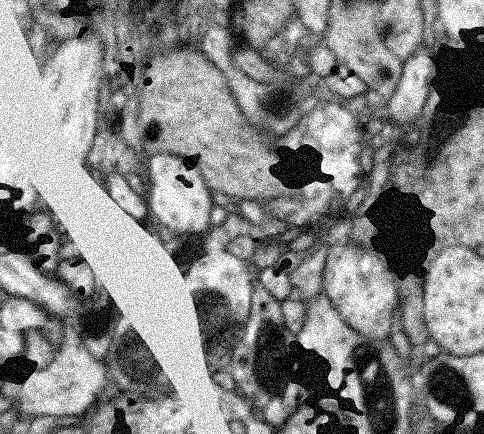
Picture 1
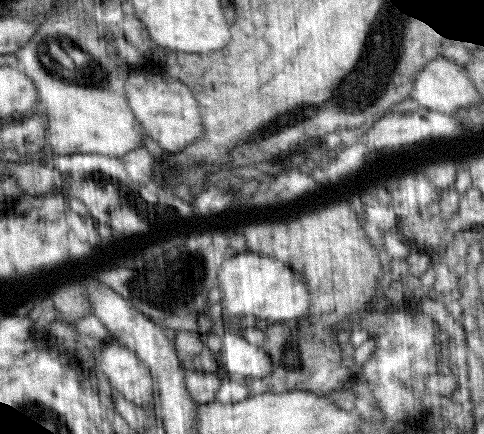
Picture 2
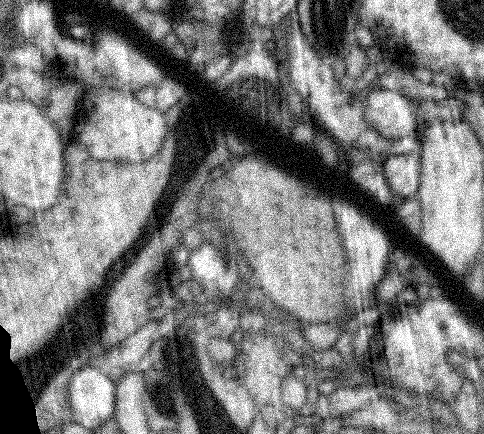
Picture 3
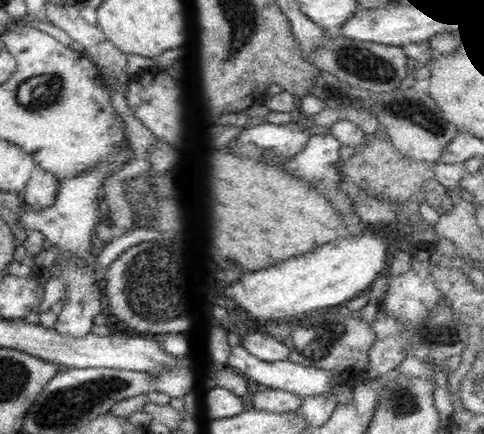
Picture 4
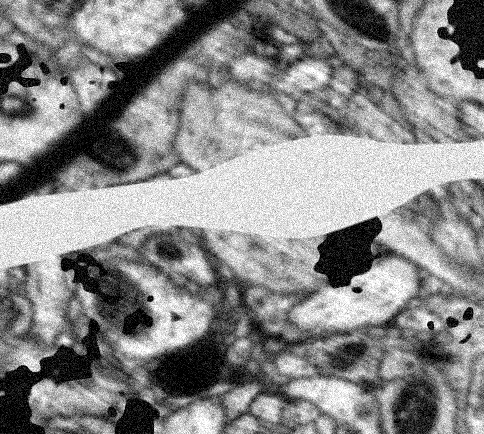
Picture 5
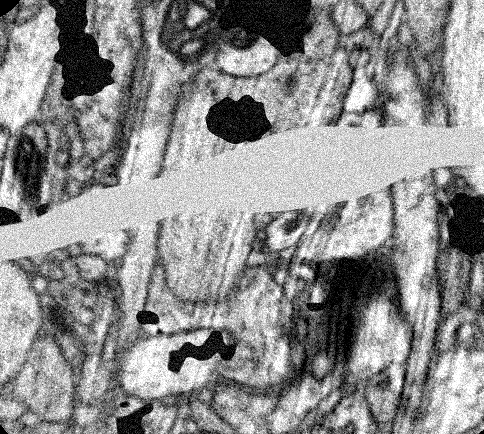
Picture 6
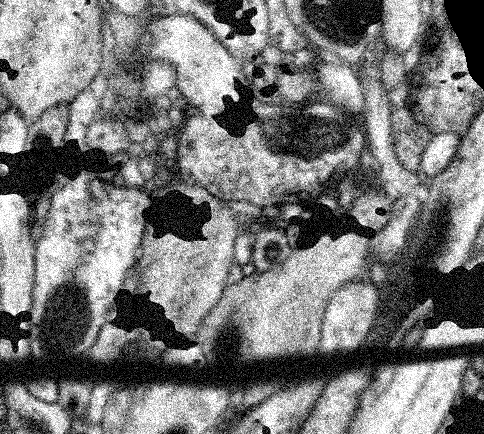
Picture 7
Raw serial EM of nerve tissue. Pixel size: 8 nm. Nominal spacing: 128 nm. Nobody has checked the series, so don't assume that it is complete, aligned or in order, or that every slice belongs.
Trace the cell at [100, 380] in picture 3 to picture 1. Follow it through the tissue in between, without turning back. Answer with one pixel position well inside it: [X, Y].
[467, 7]

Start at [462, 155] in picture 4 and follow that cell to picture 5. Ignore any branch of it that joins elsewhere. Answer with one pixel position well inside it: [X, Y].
[480, 122]

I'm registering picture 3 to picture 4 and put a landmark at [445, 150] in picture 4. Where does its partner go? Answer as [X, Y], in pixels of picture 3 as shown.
[260, 430]

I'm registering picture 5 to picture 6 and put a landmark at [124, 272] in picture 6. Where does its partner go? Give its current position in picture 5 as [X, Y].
[330, 100]

